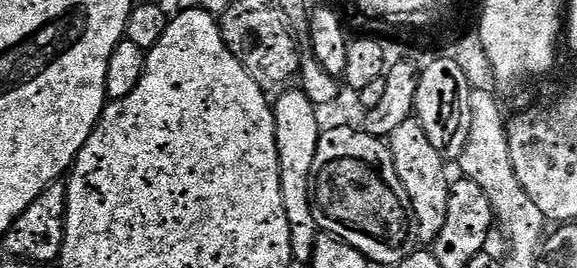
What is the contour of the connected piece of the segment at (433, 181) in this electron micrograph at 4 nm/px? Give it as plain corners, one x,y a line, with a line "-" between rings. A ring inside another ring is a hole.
414,118
404,122
396,128
388,138
391,156
394,158
395,169
406,186
407,196
410,198
411,209
414,210
417,241
424,246
430,246
442,232
443,223
446,222
447,203
451,188
450,176
446,174
446,162
441,158
422,126

